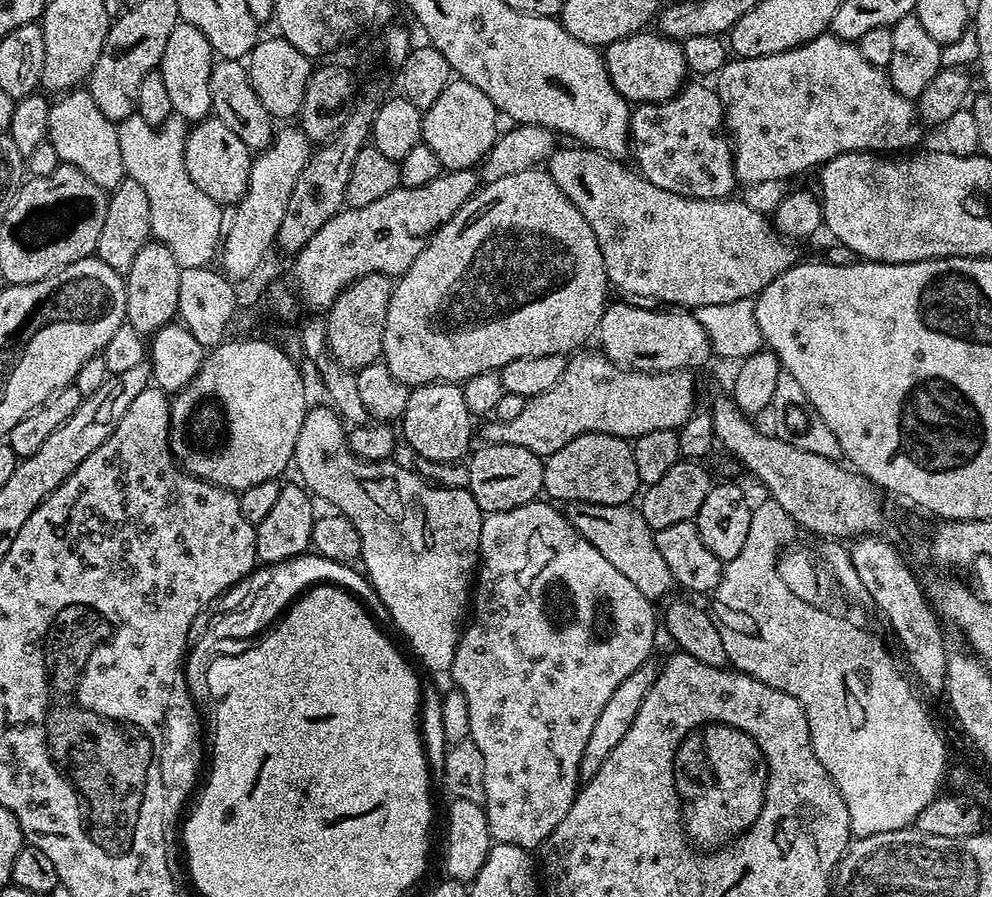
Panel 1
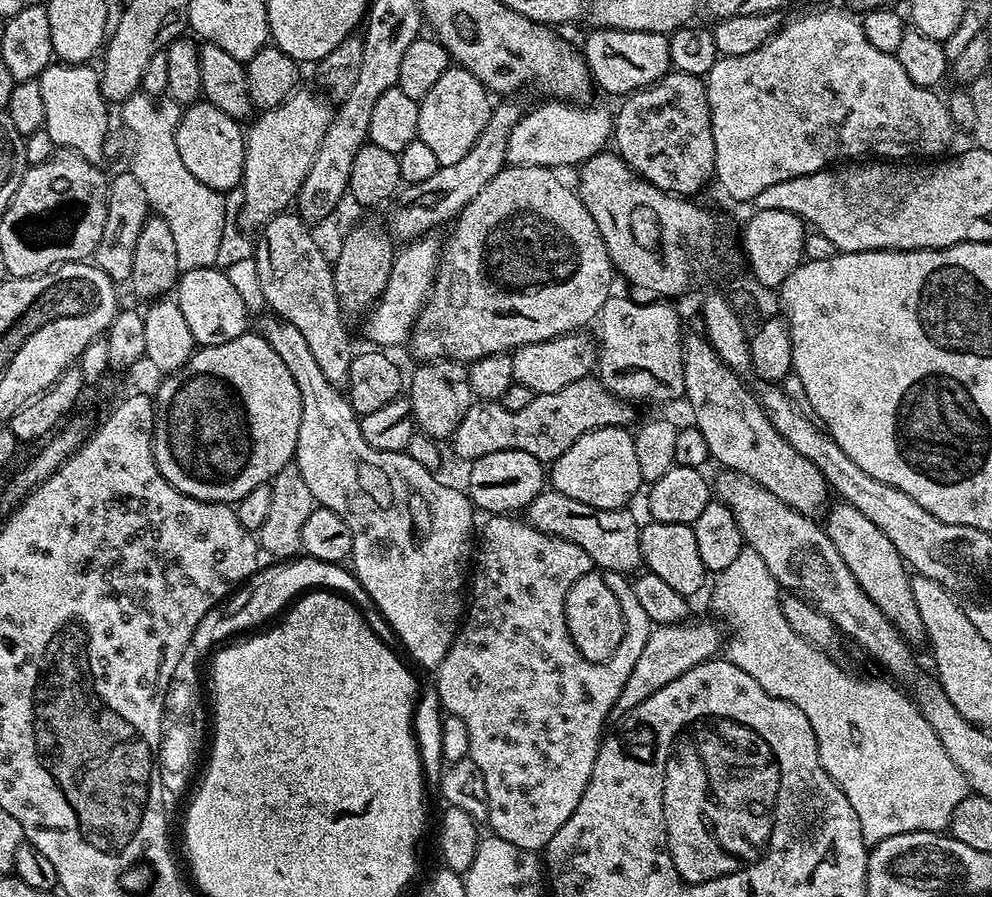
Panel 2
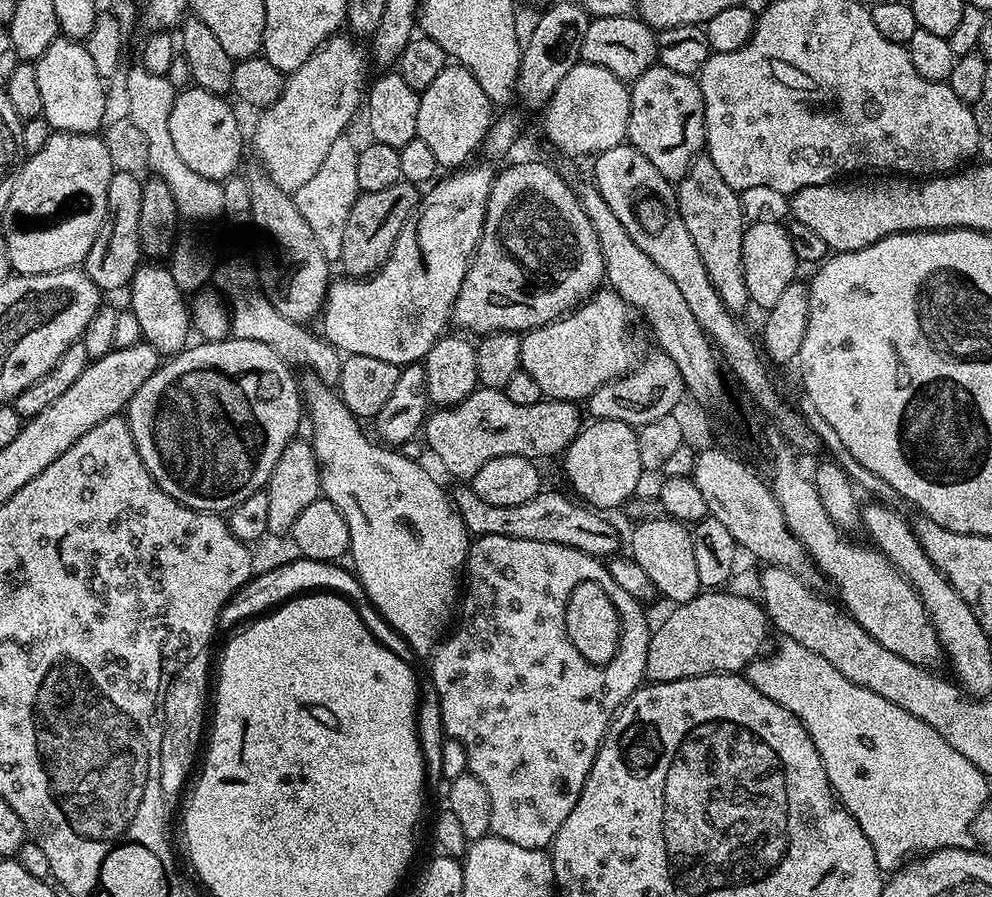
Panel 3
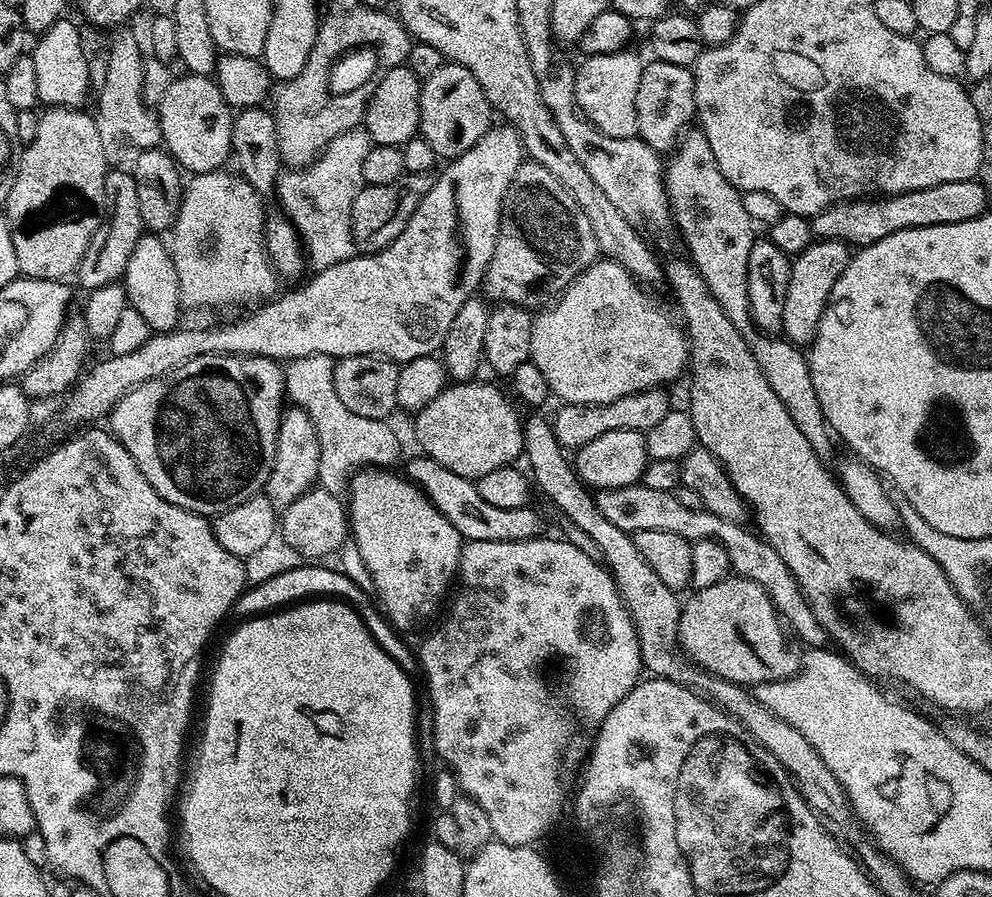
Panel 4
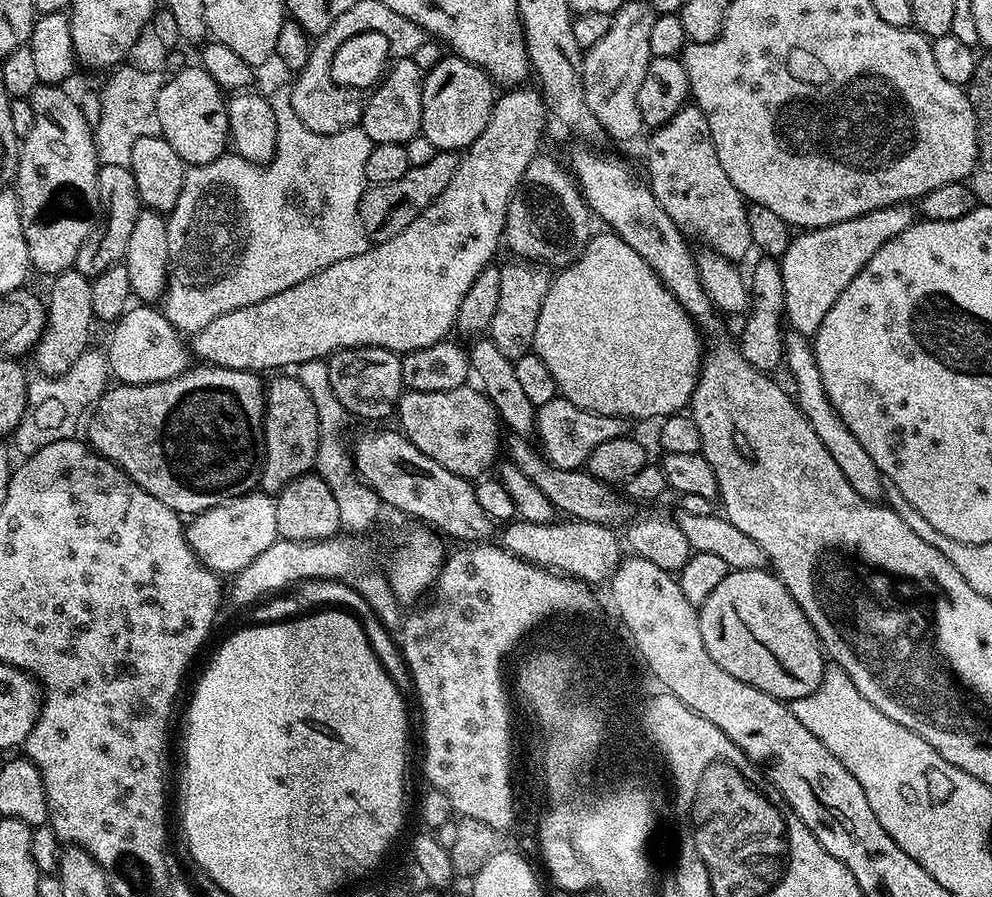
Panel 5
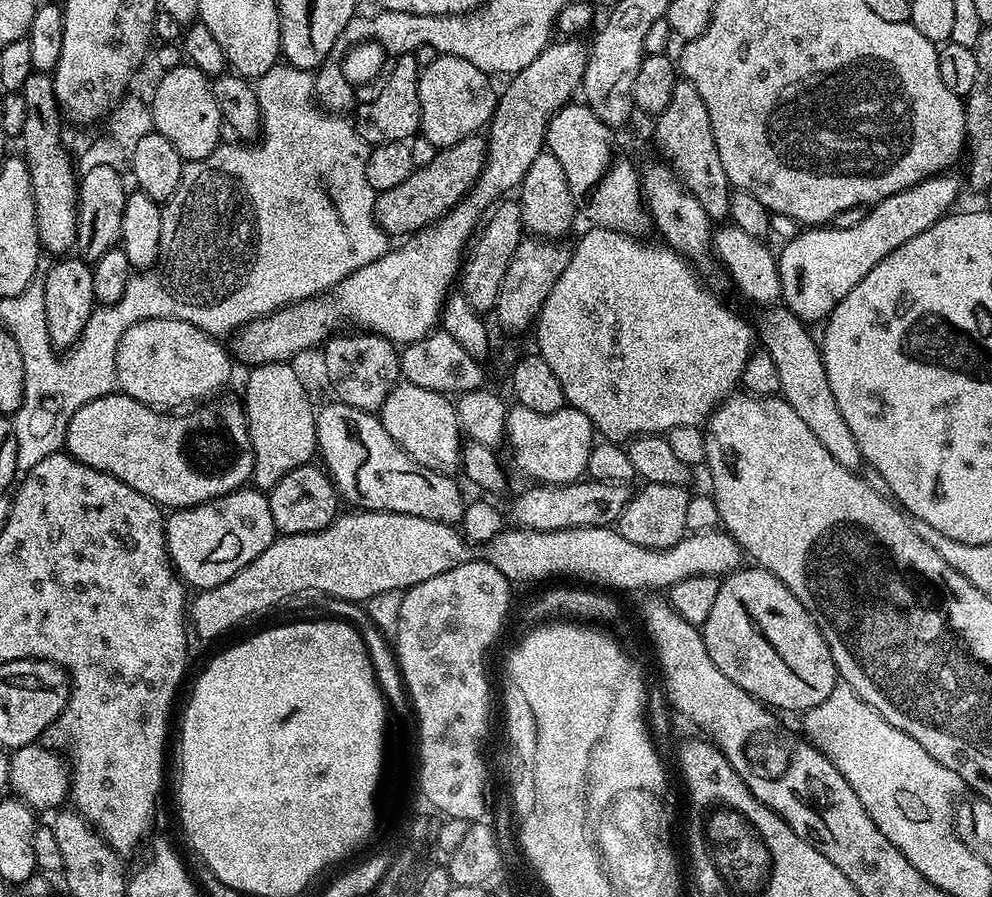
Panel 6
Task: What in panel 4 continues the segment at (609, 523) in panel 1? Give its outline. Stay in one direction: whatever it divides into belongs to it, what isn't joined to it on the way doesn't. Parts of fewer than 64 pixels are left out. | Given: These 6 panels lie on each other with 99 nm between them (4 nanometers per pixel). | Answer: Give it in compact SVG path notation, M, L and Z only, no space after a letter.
M416 454L408 464L406 476L428 495L438 511L446 514L450 526L454 526L454 530L458 530L465 541L522 542L535 540L543 533L540 531L544 528L544 520L535 512L535 507L502 510L502 506L493 506L491 502L486 502L486 498L482 498L482 494L478 494L473 481L454 474L454 470L446 470L446 466L434 462L430 456Z

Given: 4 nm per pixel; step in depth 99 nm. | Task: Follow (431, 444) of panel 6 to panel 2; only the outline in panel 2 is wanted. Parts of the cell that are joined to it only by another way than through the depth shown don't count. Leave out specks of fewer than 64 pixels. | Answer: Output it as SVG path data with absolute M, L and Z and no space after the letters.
M595 375L570 382L554 394L533 395L530 406L522 410L506 410L495 400L476 400L468 407L450 444L456 456L465 462L494 454L498 450L522 450L534 454L541 462L556 460L582 434L595 428L623 428L631 425L636 412L631 403L620 400Z

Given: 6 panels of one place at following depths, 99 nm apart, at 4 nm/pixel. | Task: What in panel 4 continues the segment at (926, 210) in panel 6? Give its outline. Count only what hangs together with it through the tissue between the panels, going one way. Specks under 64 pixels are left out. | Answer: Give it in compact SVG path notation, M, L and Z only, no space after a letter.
M820 238L792 260L790 286L786 286L786 306L782 310L782 332L789 342L797 346L811 345L818 334L818 322L830 298L830 290L842 270L846 270L849 259L850 248L843 240Z

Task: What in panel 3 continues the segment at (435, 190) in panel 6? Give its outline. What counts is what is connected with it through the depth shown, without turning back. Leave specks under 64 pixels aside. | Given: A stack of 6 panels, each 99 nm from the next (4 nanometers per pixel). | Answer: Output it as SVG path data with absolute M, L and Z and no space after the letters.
M403 182L386 186L386 190L361 192L350 210L350 218L346 218L346 230L342 230L339 267L344 267L348 271L345 273L352 278L367 278L378 271L388 261L398 234L402 234L412 219L421 199L417 185Z

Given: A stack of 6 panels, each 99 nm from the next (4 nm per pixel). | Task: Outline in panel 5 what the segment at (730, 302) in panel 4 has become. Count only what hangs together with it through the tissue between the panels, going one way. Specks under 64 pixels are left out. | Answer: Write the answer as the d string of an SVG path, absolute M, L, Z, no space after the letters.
M689 102L670 118L662 127L655 129L648 140L648 149L644 152L644 164L648 167L646 183L651 188L658 206L670 214L670 218L680 227L685 237L701 240L705 249L717 252L727 260L740 262L740 259L753 251L750 225L747 221L749 205L744 195L730 182L726 170L722 170L722 162L718 162L718 150L714 150L714 138L710 138L710 122L706 122L706 114Z

